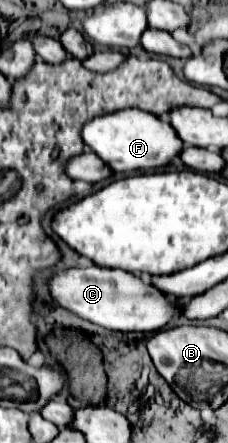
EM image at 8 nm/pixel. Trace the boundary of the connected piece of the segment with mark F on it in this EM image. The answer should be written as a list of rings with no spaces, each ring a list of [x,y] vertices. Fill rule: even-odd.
[[[123,108],[119,112],[109,112],[87,120],[81,128],[81,138],[113,172],[135,172],[165,166],[183,148],[183,142],[175,136],[169,122],[163,122],[155,114],[139,108]]]

